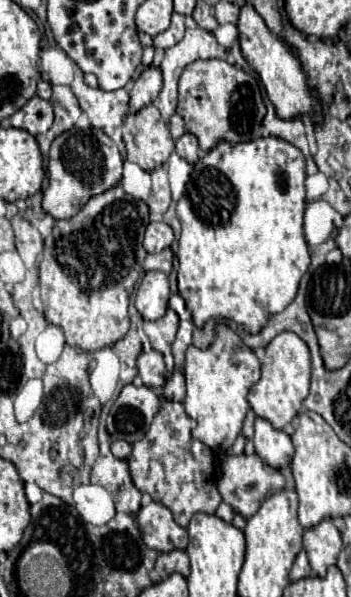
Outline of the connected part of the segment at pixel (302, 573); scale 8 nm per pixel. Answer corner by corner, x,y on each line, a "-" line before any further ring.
301,550
293,562
293,568
289,572
289,578
291,580
299,580
299,578
305,578
305,576
311,576
311,566
309,566
309,560
307,560
307,554
305,550

